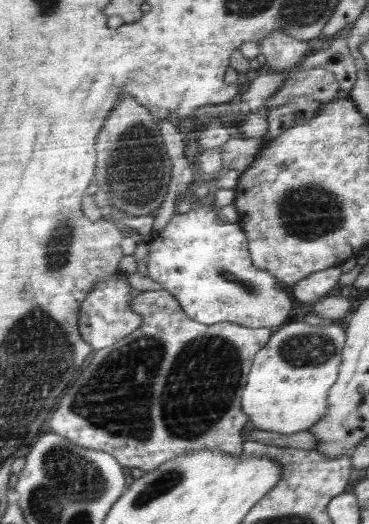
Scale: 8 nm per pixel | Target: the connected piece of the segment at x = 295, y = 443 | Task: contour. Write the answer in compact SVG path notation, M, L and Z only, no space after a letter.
M254 427L248 431L247 440L252 442L260 442L259 444L296 448L300 450L313 450L315 449L316 441L318 441L314 438L314 434L312 434L309 430L302 431L300 433L284 434L256 429Z

